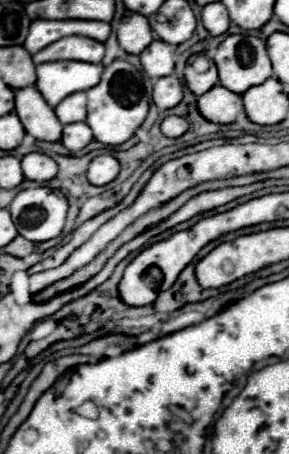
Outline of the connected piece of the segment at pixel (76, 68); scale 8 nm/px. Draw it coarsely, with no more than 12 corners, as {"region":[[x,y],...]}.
{"region":[[45,62],[37,90],[51,106],[99,84],[103,64]]}

